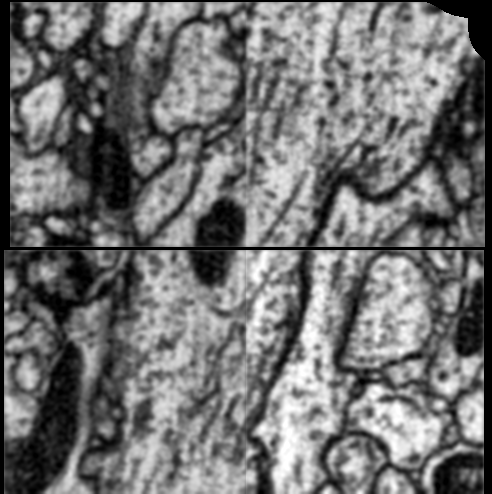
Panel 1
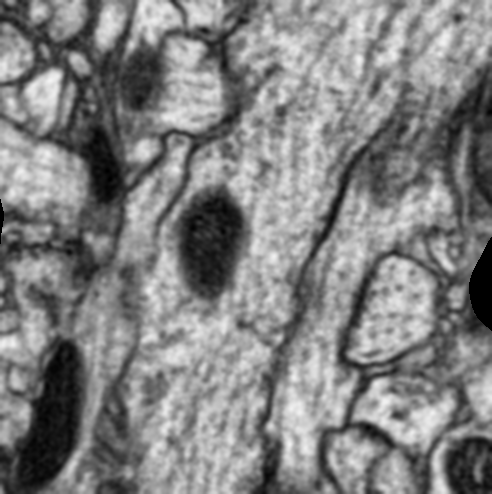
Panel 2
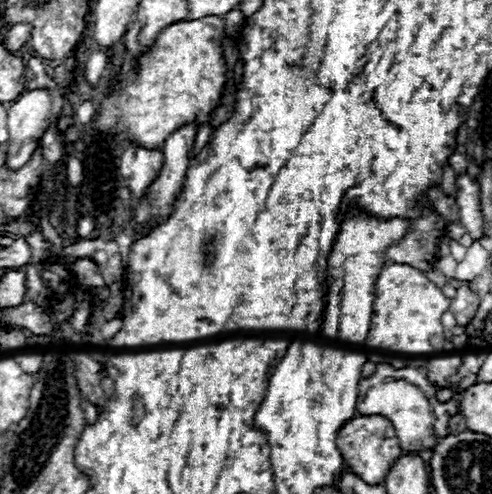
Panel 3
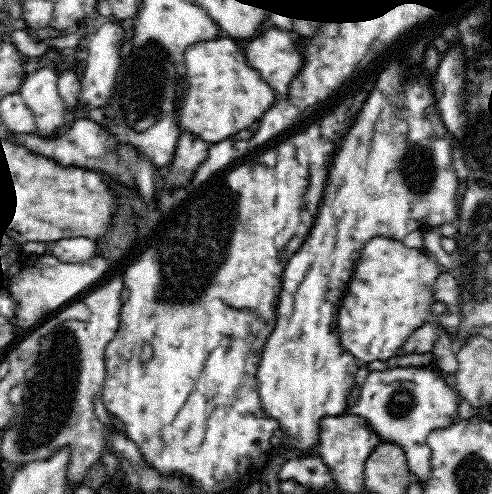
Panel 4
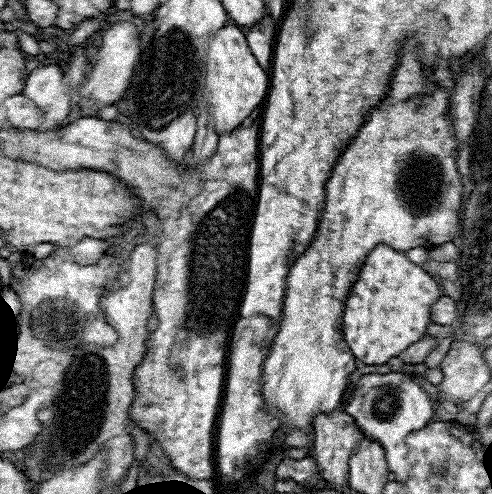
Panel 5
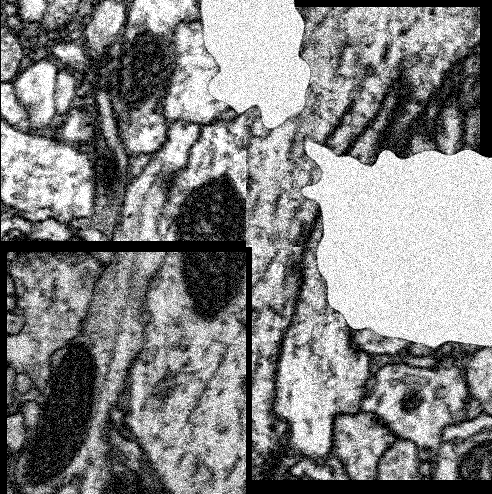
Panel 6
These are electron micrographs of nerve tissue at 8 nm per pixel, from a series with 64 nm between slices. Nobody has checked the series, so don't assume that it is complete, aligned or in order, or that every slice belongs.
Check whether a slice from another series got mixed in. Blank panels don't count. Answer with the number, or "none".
none

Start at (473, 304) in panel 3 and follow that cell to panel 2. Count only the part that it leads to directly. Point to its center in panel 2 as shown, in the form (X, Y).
(456, 297)

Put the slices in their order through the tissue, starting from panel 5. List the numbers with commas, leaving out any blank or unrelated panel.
5, 4, 6, 2, 1, 3

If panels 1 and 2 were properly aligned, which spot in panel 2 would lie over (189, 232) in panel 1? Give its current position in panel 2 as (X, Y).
(180, 231)

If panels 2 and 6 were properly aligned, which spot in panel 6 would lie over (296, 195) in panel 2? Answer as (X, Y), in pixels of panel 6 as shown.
(280, 198)

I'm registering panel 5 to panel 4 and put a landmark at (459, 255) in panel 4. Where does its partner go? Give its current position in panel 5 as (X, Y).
(461, 278)

